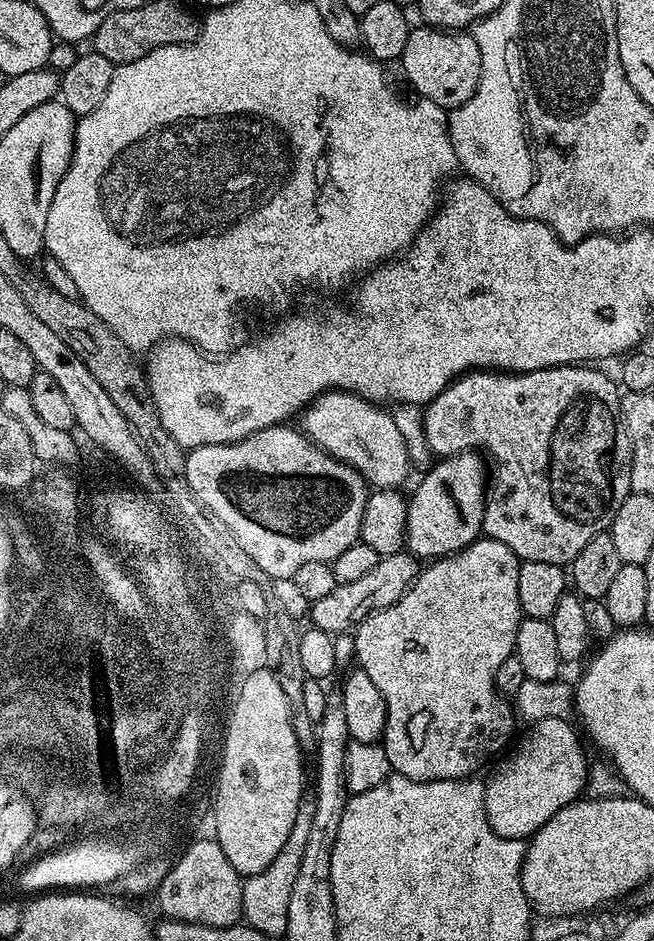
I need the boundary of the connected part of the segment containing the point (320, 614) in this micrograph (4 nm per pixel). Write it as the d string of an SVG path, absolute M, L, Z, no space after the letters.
M407 550L380 557L378 566L374 566L374 570L369 570L362 578L357 578L355 582L337 584L334 590L330 590L330 594L326 594L326 598L311 601L311 627L333 634L351 633L367 616L394 606L394 602L407 594L418 575L416 564L417 557Z

